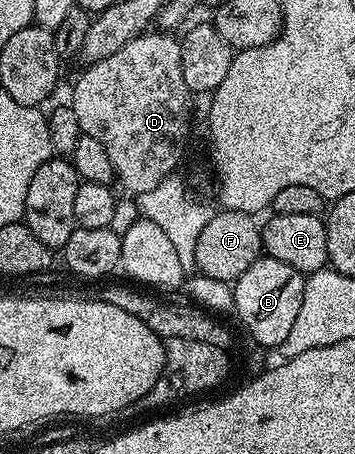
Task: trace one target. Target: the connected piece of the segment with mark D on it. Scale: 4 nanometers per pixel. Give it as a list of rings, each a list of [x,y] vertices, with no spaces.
[[[171,33],[151,34],[141,34],[129,41],[129,45],[117,49],[113,57],[90,64],[87,72],[76,81],[69,99],[83,134],[105,145],[105,153],[109,153],[109,161],[113,161],[118,186],[123,186],[124,192],[135,197],[149,193],[149,189],[161,185],[165,177],[176,174],[178,167],[175,166],[183,159],[183,146],[191,131],[193,92],[185,85],[185,73],[181,73],[182,42],[176,36],[174,39]]]

